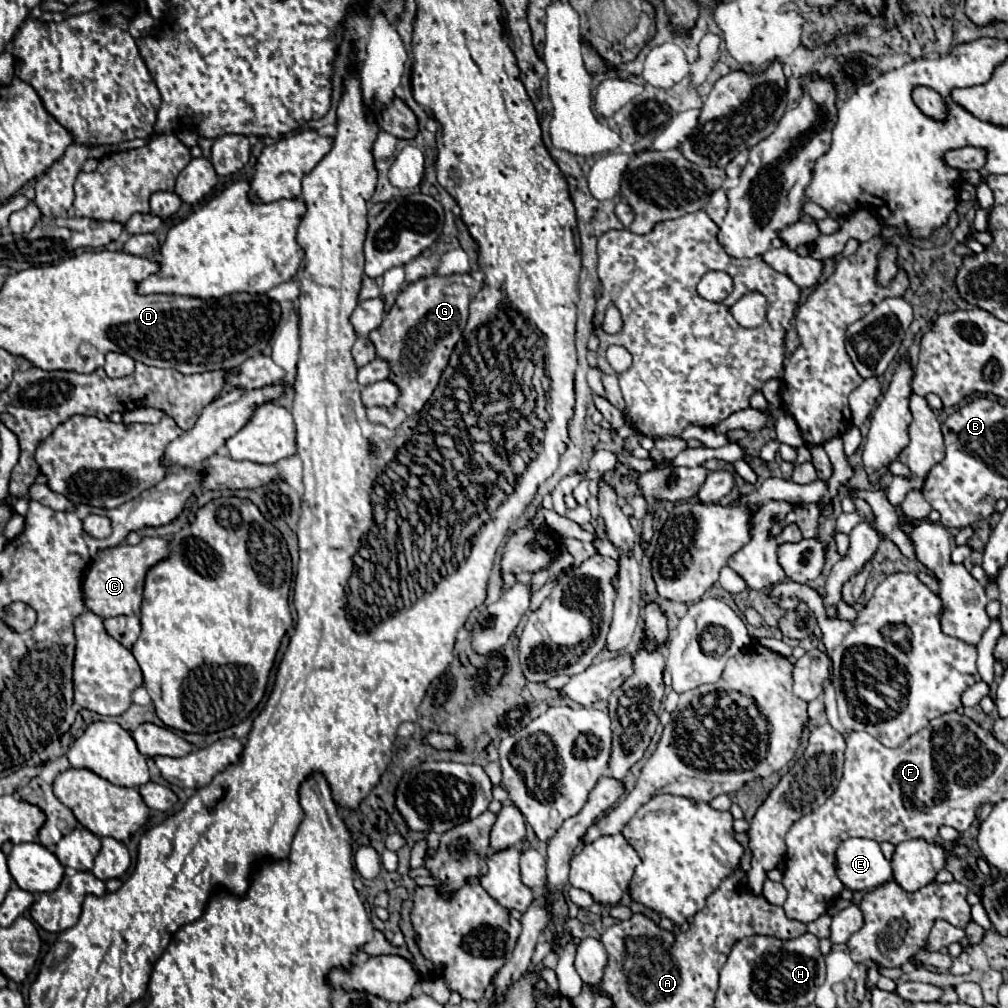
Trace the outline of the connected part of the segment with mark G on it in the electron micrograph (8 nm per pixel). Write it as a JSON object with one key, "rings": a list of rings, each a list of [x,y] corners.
{"rings":[[[470,273],[420,277],[398,295],[382,325],[370,333],[370,341],[374,343],[378,357],[390,361],[392,365],[388,379],[400,385],[402,393],[396,405],[404,409],[406,415],[416,415],[422,411],[448,365],[454,345],[462,337],[468,321],[468,305],[472,299],[468,279],[472,281]]]}

